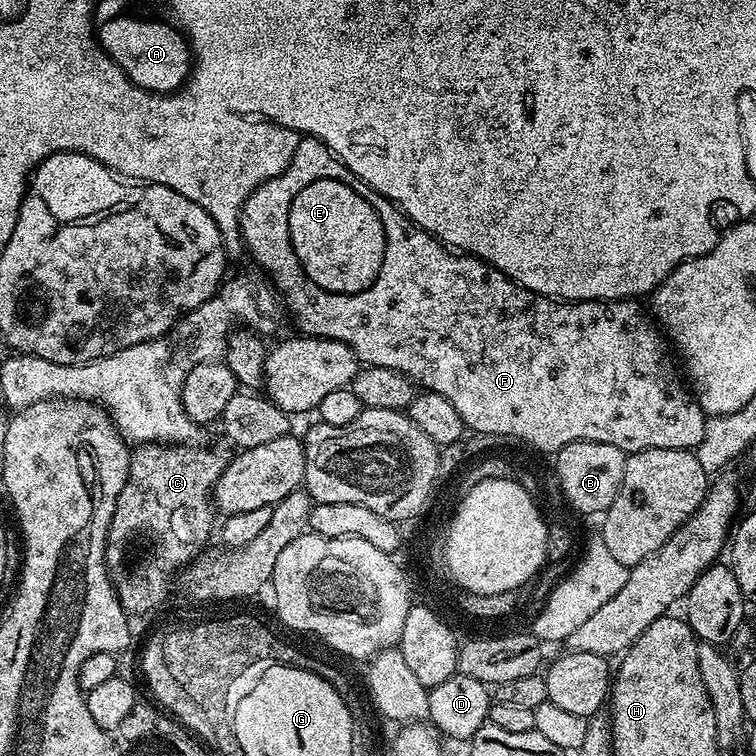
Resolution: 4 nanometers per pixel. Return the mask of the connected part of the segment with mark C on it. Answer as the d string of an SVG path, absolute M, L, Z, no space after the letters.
M149 442L131 449L126 486L122 486L122 494L118 494L114 518L110 518L108 527L104 565L108 568L108 577L112 580L112 588L116 591L120 605L129 614L152 612L167 598L172 588L172 571L191 564L209 547L208 539L211 536L213 539L214 525L217 523L217 513L210 497L229 462L229 449L187 448L184 444L164 443L168 442Z

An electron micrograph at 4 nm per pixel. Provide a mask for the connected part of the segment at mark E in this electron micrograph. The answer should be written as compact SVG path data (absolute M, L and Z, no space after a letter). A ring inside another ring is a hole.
M329 178L310 182L310 186L302 186L302 190L298 190L298 194L292 197L288 221L294 254L309 278L322 290L349 296L366 290L378 278L386 250L386 234L371 199L355 192L350 185L343 184L344 182L340 178Z

